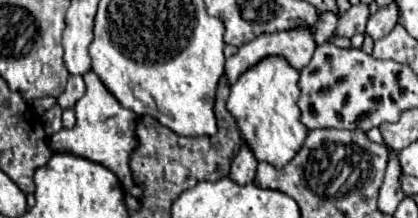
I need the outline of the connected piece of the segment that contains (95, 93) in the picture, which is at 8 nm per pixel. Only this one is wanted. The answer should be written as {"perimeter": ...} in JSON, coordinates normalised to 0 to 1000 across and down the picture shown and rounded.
{"perimeter":[[[211,330],[201,349],[201,376],[206,376],[206,431],[177,486],[182,578],[167,596],[148,587],[144,606],[134,606],[117,642],[120,688],[182,706],[191,725],[211,725],[230,752],[244,752],[249,771],[268,780],[287,817],[287,835],[316,899],[335,908],[340,872],[335,872],[335,853],[321,844],[311,771],[306,771],[311,697],[325,679],[325,624],[321,624],[325,523],[301,505],[297,486],[287,486],[287,468],[278,468],[278,450],[249,404],[249,385],[239,376],[239,358],[225,330]]]}

